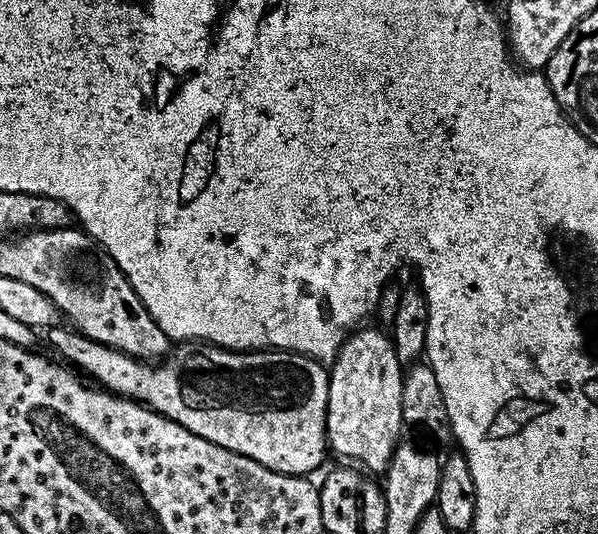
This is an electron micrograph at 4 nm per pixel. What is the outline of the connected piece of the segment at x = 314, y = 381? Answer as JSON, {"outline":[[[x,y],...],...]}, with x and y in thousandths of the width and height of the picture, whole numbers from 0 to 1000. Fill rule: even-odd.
{"outline":[[[104,610],[80,614],[75,624],[87,654],[100,665],[94,665],[100,674],[130,691],[140,704],[154,702],[167,727],[251,762],[263,775],[296,788],[329,818],[356,826],[356,833],[370,833],[390,848],[403,848],[443,871],[443,878],[508,893],[518,891],[522,888],[518,882],[530,880],[538,871],[540,858],[550,852],[547,826],[550,695],[545,685],[538,687],[527,674],[532,670],[518,663],[482,661],[465,654],[381,654],[365,646],[299,646],[271,676],[254,684],[251,678],[229,674],[221,665],[191,657],[172,642],[157,642],[135,622]]]}

